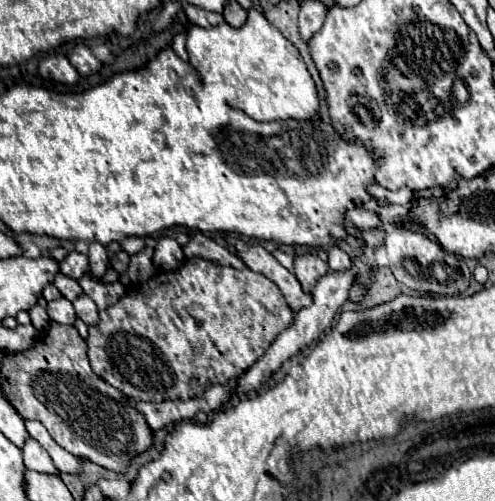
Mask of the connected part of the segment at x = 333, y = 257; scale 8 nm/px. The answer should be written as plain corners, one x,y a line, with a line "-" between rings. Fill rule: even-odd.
336,245
330,247
330,251
328,251
328,267
332,271
346,271
346,269
350,269
350,265
352,265
350,257
340,247
336,247

